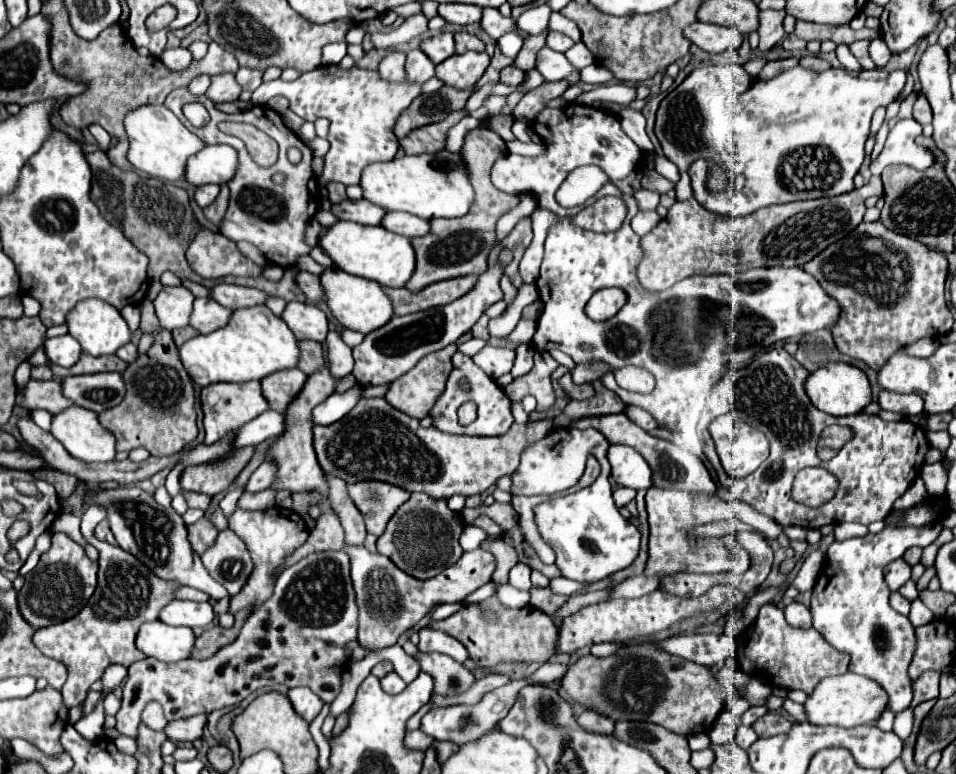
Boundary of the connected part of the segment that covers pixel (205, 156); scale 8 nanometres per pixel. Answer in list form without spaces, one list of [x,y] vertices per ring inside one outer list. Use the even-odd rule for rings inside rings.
[[[206,145],[186,161],[186,181],[200,187],[208,183],[222,183],[234,177],[238,155],[230,145]]]

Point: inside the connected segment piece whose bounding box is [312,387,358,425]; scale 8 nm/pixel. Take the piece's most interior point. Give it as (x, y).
(335, 407)

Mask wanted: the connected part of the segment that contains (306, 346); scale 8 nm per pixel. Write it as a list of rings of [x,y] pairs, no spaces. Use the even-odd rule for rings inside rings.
[[[298,341],[300,349],[300,359],[298,359],[298,369],[302,369],[306,375],[314,373],[316,369],[324,367],[324,355],[322,355],[322,345],[314,341]]]

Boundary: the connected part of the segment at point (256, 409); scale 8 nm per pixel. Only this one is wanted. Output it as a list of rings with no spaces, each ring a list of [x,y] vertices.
[[[246,381],[246,383],[214,383],[200,391],[200,405],[204,411],[204,431],[206,431],[206,445],[218,441],[226,435],[226,431],[240,429],[250,419],[258,417],[268,409],[266,399],[262,397],[260,383],[258,381]]]

